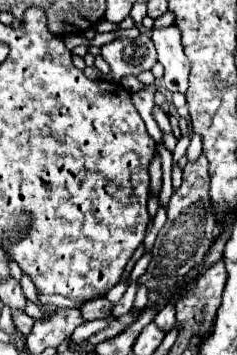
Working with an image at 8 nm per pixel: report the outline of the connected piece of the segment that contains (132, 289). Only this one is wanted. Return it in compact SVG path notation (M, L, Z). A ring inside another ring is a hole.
M137 281L128 286L123 297L120 299L118 303L116 303L113 306L111 314L115 318L127 314L133 308L137 289L138 289Z

